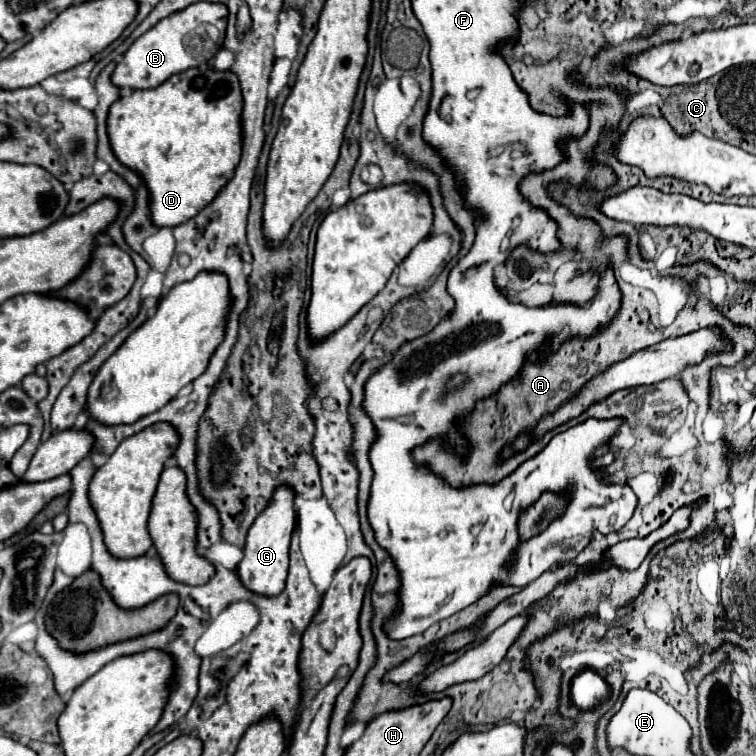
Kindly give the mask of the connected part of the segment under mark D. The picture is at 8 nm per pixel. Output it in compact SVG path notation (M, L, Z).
M210 66L190 68L190 70L184 70L180 74L174 74L164 84L160 84L158 88L152 88L152 90L126 92L110 106L108 120L106 120L110 148L120 164L134 170L144 180L148 194L150 194L150 218L152 218L152 224L156 228L174 228L174 226L194 218L202 208L206 208L206 204L210 204L210 200L214 200L214 196L218 194L218 188L222 188L222 184L226 184L226 180L230 180L230 172L234 172L234 168L238 166L238 112L242 112L242 92L238 88L238 78L228 70L216 72Z

